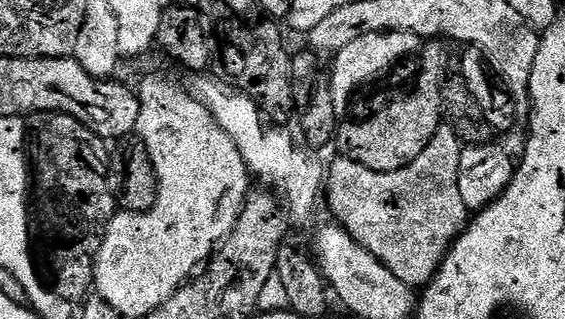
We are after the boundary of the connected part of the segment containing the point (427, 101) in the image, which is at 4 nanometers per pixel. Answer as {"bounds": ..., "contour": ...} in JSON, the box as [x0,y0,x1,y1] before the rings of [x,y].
{"bounds":[334,41,446,173],"contour":[[[429,41],[421,51],[422,66],[412,92],[386,108],[378,111],[364,122],[341,123],[335,132],[334,147],[346,160],[367,166],[378,173],[394,173],[410,165],[423,152],[427,142],[442,126],[445,104],[442,85],[446,70],[446,54],[439,41]]]}

